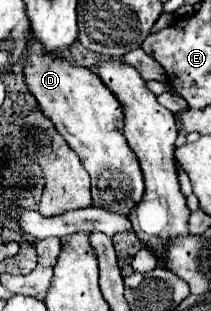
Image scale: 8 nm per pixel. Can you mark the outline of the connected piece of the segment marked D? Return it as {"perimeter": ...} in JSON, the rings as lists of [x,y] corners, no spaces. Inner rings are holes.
{"perimeter":[[[32,33],[28,35],[24,77],[28,91],[36,97],[42,113],[56,125],[56,131],[60,131],[84,163],[92,179],[92,205],[128,215],[144,193],[144,179],[138,159],[122,133],[124,111],[114,93],[90,69],[74,65],[56,53],[46,53]]]}

